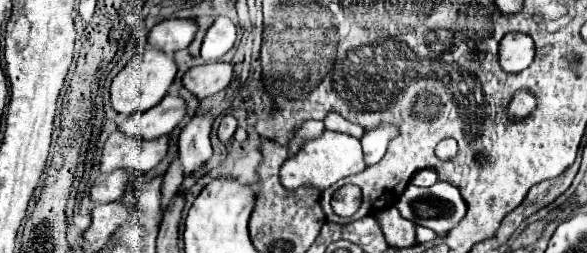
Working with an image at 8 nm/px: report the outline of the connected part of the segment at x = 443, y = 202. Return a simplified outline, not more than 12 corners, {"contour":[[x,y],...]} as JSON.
{"contour":[[408,185],[396,209],[438,235],[464,217],[454,185]]}

